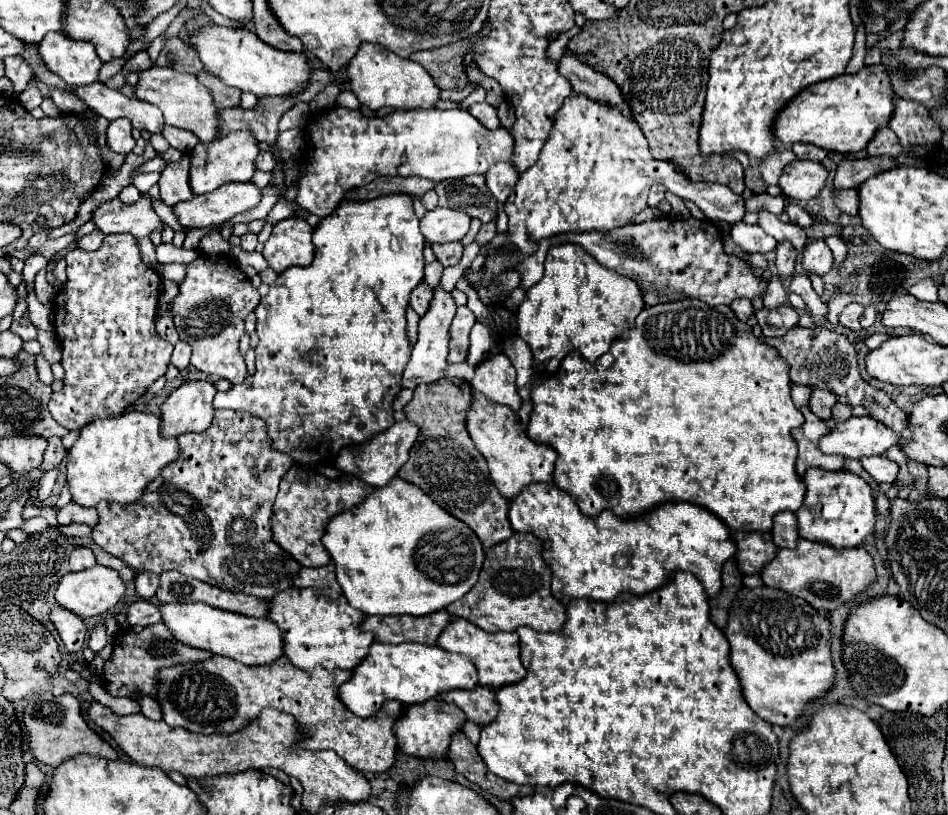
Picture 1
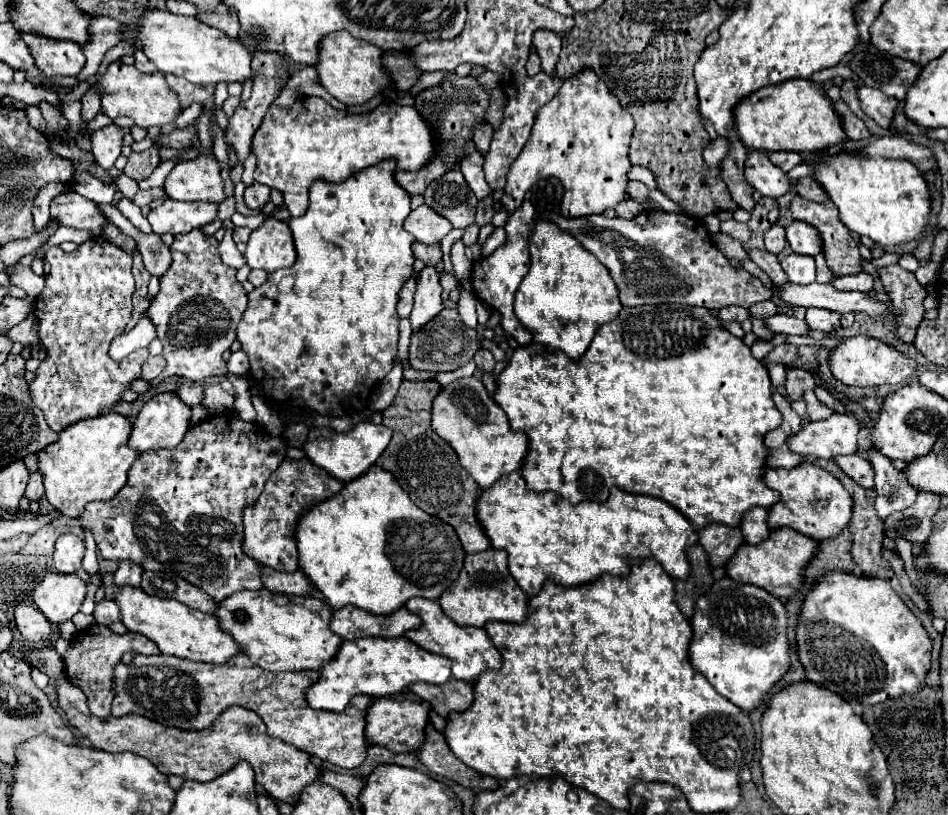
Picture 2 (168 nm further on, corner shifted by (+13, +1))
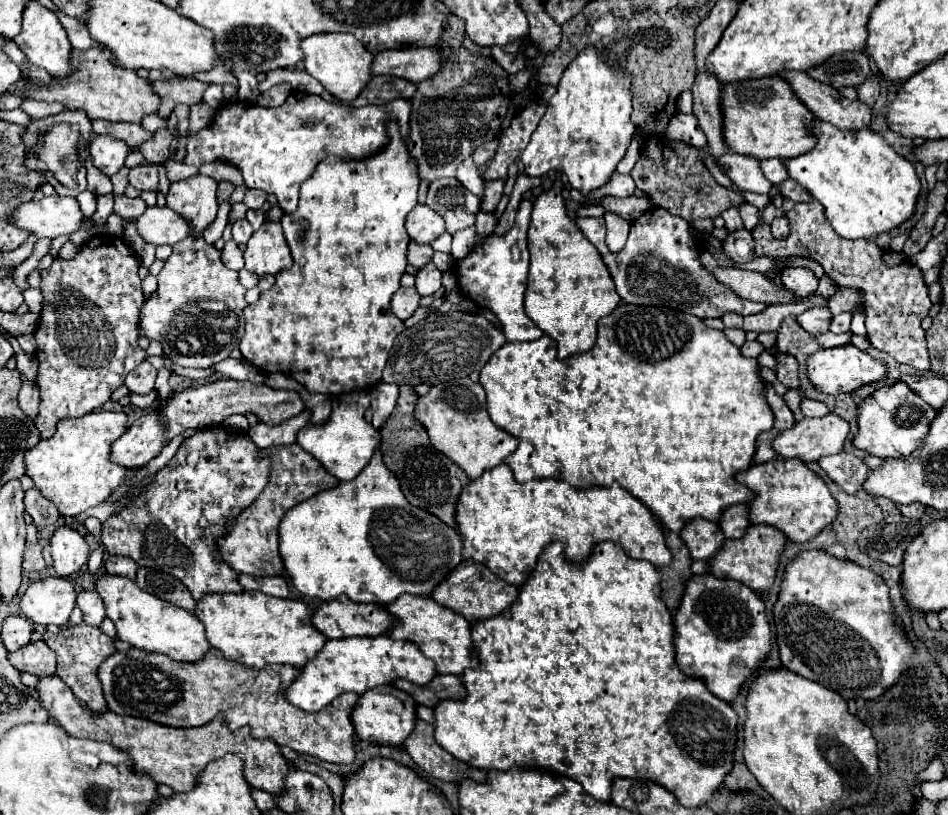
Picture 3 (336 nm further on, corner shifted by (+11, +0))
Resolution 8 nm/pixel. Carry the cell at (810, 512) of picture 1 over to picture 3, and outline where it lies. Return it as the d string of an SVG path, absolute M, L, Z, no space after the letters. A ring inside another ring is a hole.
M770 460L764 464L752 464L748 470L734 476L738 482L746 484L756 494L748 502L750 524L768 524L778 528L792 542L806 542L822 532L838 514L838 504L834 502L826 482L814 474L802 460Z

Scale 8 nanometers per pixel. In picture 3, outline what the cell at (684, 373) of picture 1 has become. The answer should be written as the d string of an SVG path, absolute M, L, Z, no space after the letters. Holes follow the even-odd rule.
M620 302L608 316L598 320L598 340L594 348L578 356L570 356L566 360L558 360L556 351L554 340L550 340L548 336L542 336L540 340L534 342L506 342L480 370L480 384L486 390L486 408L492 422L502 430L506 430L510 436L516 436L520 440L518 450L504 460L504 463L512 468L514 478L518 482L528 482L534 478L558 478L558 480L568 480L572 486L578 488L586 488L594 484L610 486L612 482L618 482L624 490L632 492L632 496L638 498L666 530L672 532L680 532L686 520L692 518L718 522L726 506L746 502L750 500L750 496L754 496L744 484L738 484L734 480L734 474L750 468L752 456L756 452L756 436L772 428L774 416L764 398L764 390L762 390L764 382L758 376L756 358L744 358L740 354L740 348L736 348L730 340L726 340L724 332L706 328L700 318L688 316L672 308L634 306L634 304Z

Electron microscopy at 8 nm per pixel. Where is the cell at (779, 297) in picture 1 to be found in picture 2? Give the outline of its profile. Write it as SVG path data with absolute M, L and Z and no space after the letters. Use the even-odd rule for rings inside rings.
M760 301L760 303L754 303L750 309L750 315L752 317L758 317L758 319L766 319L766 317L770 317L770 315L774 315L778 309L776 309L776 305L774 305L774 301Z

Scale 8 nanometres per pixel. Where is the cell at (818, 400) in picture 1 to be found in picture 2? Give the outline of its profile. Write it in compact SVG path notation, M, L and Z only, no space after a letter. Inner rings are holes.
M794 367L794 369L786 371L786 385L784 387L786 387L790 401L798 401L808 389L814 389L816 383L808 371Z

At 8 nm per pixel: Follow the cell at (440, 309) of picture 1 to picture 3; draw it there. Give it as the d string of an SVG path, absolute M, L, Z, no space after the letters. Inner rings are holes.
M426 264L416 274L416 290L420 296L436 294L442 288L442 272L432 264Z

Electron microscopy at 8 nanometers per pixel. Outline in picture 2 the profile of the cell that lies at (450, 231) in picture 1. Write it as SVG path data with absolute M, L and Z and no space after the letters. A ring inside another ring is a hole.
M422 205L406 217L404 229L412 233L420 243L432 245L440 243L440 239L450 233L452 225L440 213L432 211L428 205Z

